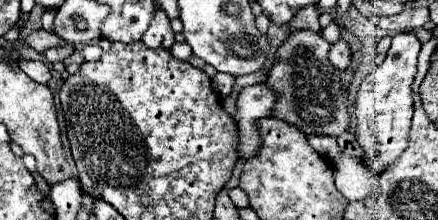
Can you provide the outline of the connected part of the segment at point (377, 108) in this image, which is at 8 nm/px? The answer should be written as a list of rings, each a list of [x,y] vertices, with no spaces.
[[[405,31],[393,37],[393,43],[387,51],[385,61],[365,77],[357,99],[355,99],[355,117],[357,117],[357,143],[365,149],[363,163],[373,175],[379,175],[381,169],[391,165],[407,145],[413,99],[411,85],[417,73],[417,55],[421,41],[413,31]]]

